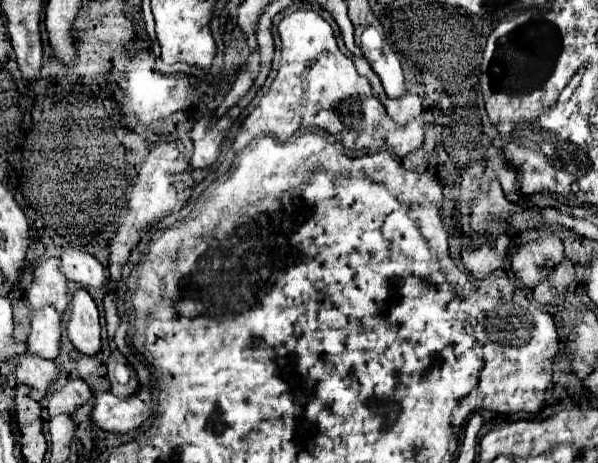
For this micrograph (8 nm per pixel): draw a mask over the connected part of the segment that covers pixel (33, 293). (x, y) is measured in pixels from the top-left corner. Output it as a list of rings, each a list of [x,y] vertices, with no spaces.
[[[50,257],[36,265],[32,271],[32,283],[26,291],[26,297],[34,309],[42,305],[52,305],[58,313],[64,313],[68,307],[68,279],[58,269],[58,259]]]

